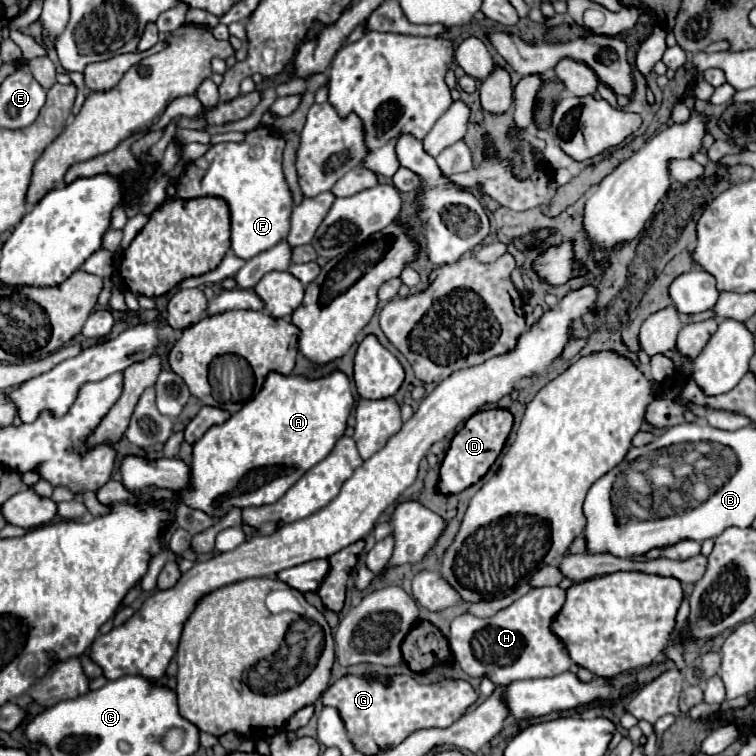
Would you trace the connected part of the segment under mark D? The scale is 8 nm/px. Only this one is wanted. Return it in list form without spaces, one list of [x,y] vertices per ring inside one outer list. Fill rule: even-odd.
[[[486,409],[486,411],[474,413],[464,423],[464,427],[454,435],[450,449],[442,461],[440,485],[438,485],[440,491],[452,495],[452,493],[460,493],[460,491],[468,489],[470,485],[474,485],[476,481],[480,481],[488,473],[488,469],[494,465],[496,457],[500,455],[500,451],[506,443],[506,437],[512,429],[512,423],[514,423],[514,417],[508,409]]]

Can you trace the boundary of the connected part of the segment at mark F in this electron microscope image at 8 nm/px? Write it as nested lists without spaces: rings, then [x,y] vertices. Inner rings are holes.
[[[256,127],[244,135],[242,143],[212,145],[200,159],[186,163],[176,191],[180,199],[222,197],[232,217],[232,251],[242,259],[268,251],[288,237],[290,215],[294,209],[292,191],[282,171],[286,141],[272,127]]]

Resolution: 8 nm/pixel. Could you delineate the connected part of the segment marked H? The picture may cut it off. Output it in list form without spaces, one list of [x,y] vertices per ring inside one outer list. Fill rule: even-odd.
[[[540,587],[540,589],[532,589],[530,593],[514,601],[508,609],[498,611],[494,617],[480,619],[468,613],[456,617],[452,621],[450,639],[448,639],[452,657],[458,661],[462,671],[468,673],[470,677],[488,677],[492,683],[498,683],[498,685],[508,685],[518,679],[554,677],[564,673],[566,669],[570,669],[572,659],[568,657],[568,651],[564,649],[564,645],[560,645],[560,637],[552,633],[552,621],[556,619],[556,613],[560,613],[560,609],[564,607],[565,598],[566,591],[560,587]]]

